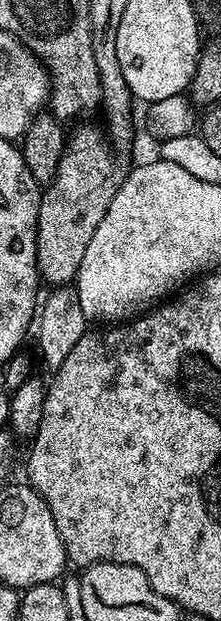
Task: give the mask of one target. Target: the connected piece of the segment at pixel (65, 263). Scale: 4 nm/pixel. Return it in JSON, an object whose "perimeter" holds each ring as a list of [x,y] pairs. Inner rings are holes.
{"perimeter":[[[83,127],[76,139],[68,138],[63,148],[63,156],[57,165],[57,173],[53,181],[46,184],[39,201],[37,217],[37,265],[44,284],[67,285],[79,273],[81,257],[85,257],[85,249],[89,249],[89,240],[97,233],[97,225],[101,225],[101,217],[109,210],[113,197],[117,197],[117,189],[123,184],[125,166],[119,160],[111,143],[103,139],[103,135],[95,127]]]}

